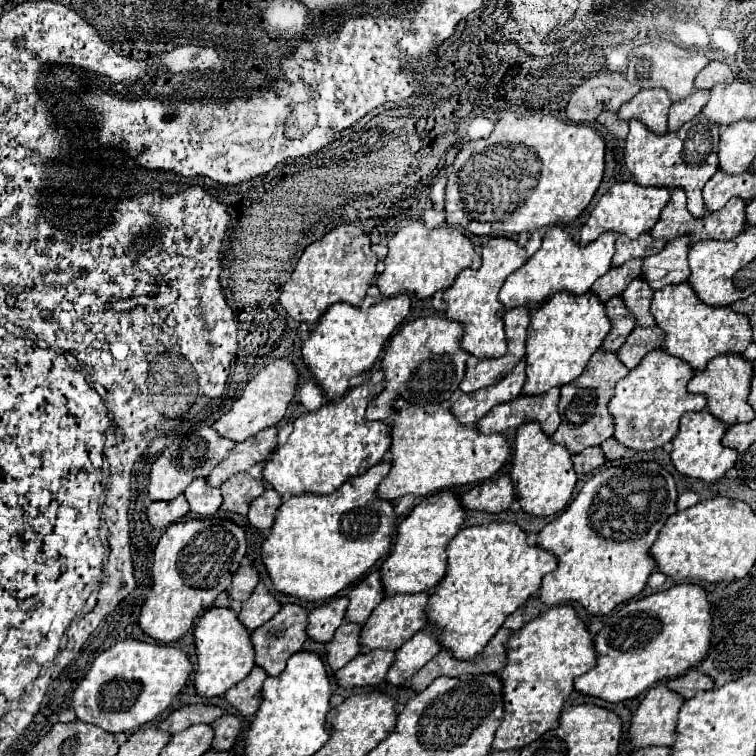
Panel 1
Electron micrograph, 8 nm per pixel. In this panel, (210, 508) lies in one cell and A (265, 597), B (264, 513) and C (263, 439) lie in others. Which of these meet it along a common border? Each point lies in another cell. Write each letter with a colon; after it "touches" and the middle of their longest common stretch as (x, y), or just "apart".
A: apart
B: apart
C: touches (211, 485)

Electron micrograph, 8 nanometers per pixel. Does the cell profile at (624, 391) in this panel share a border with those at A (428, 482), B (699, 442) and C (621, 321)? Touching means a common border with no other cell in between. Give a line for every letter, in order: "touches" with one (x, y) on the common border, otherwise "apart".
A: apart
B: touches (682, 415)
C: apart

